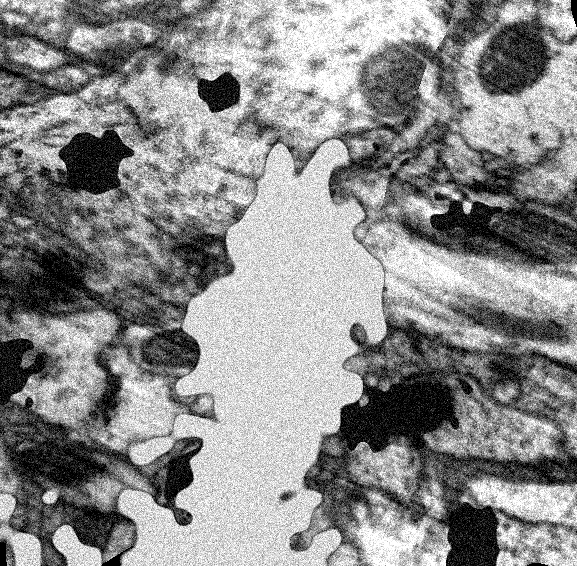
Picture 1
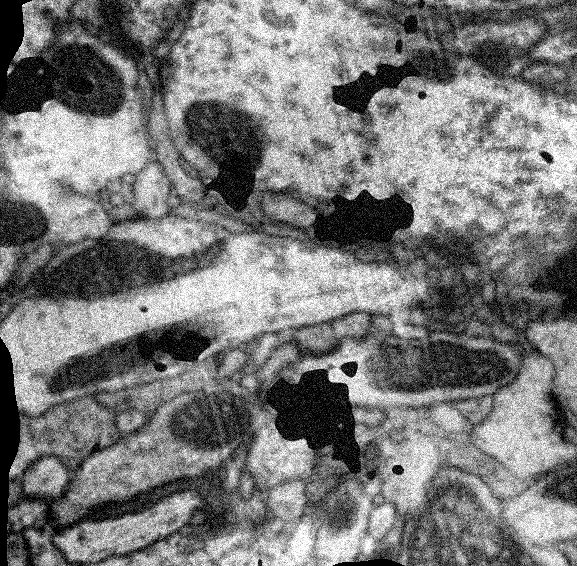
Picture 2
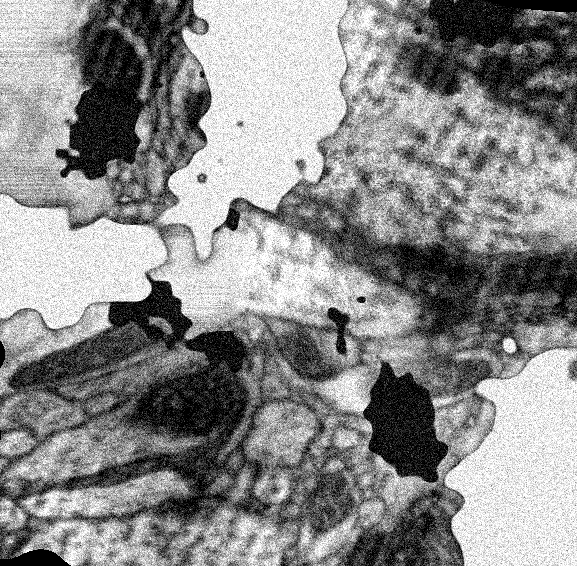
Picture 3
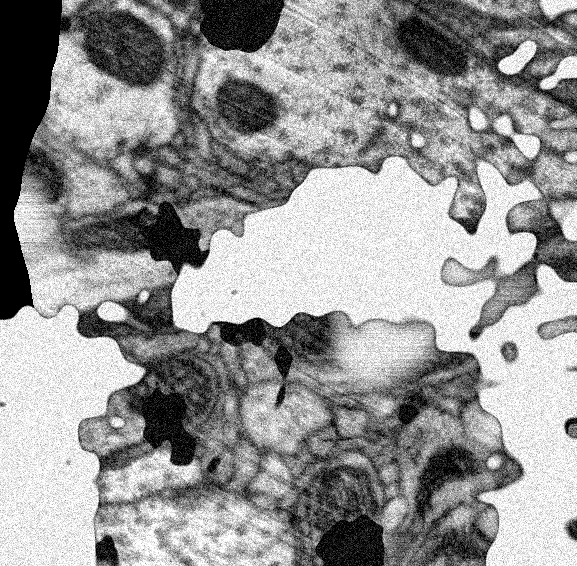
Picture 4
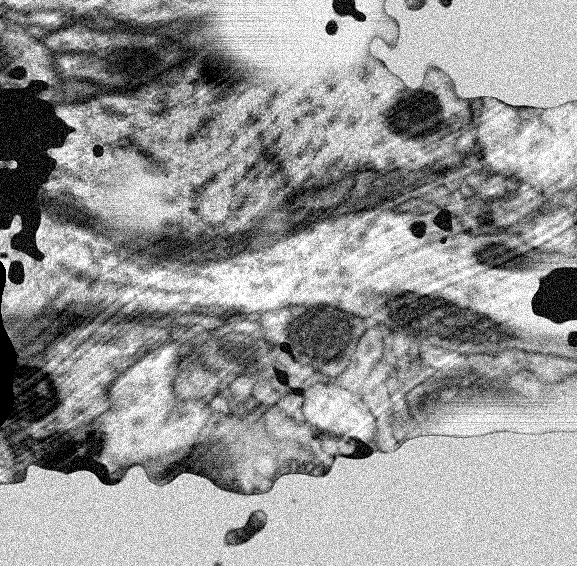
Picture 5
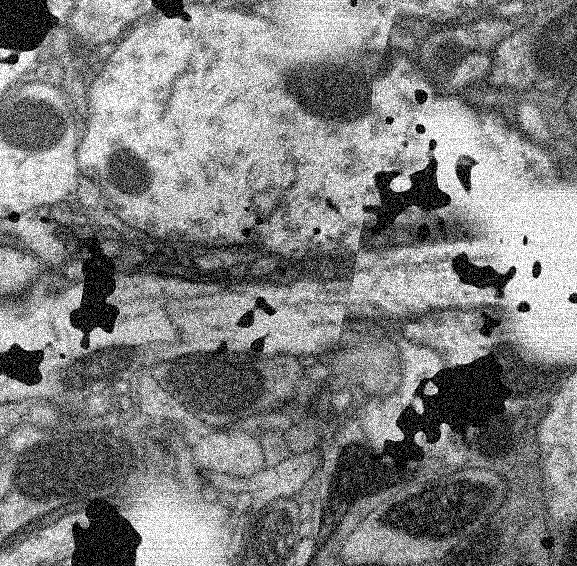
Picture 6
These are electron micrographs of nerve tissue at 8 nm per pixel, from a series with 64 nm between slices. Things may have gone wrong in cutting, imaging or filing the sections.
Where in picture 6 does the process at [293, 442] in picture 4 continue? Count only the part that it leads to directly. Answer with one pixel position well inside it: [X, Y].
[241, 454]

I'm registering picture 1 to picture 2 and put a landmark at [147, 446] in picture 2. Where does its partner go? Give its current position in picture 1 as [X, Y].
[497, 416]

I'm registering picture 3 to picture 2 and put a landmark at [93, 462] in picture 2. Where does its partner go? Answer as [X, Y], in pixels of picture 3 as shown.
[59, 440]

